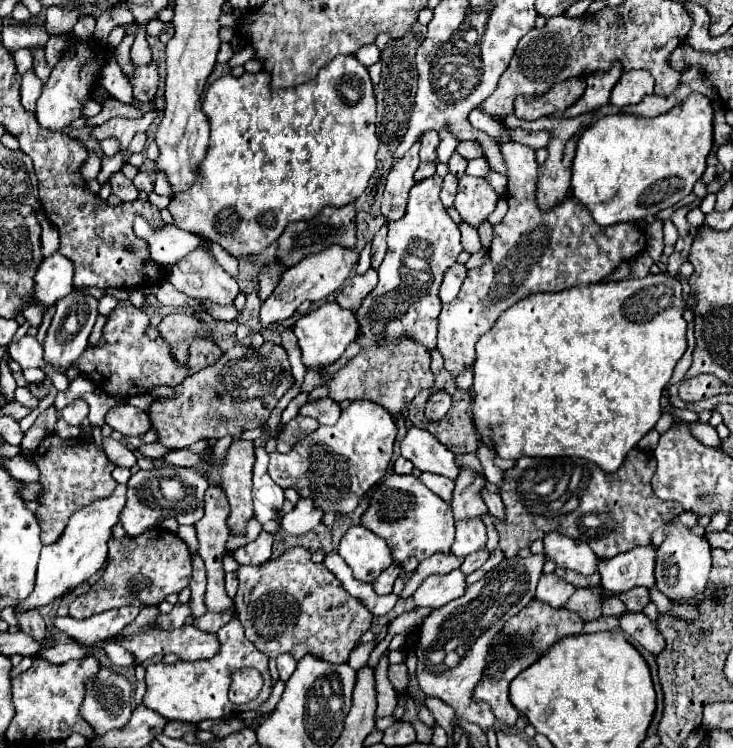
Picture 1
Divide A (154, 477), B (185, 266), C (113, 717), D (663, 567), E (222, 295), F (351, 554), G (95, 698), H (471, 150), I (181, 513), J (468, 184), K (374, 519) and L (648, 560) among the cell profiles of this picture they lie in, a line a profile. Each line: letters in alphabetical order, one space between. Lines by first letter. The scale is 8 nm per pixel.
A I
B E
C G
D
F
H
J
K
L

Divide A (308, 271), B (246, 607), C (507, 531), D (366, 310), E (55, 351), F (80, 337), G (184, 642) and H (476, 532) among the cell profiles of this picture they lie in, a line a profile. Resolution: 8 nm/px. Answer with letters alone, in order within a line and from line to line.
A
B
C
D
E F
G
H

